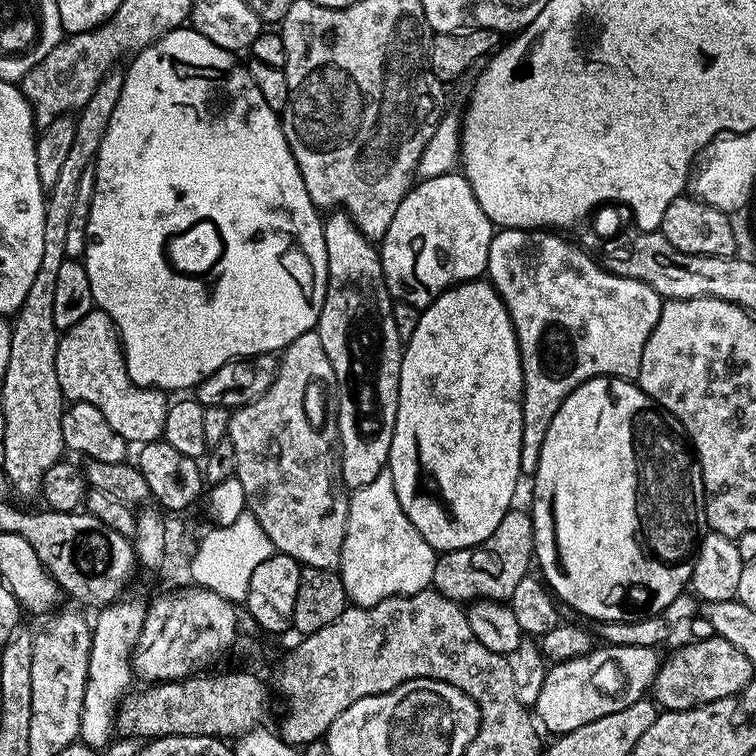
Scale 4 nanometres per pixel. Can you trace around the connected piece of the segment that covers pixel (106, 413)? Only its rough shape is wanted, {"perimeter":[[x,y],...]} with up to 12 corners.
{"perimeter":[[94,310],[61,335],[65,401],[102,410],[129,445],[161,439],[169,397],[134,383]]}

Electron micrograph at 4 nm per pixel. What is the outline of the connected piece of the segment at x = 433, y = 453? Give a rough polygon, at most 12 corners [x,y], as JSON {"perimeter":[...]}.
{"perimeter":[[487,279],[403,345],[386,471],[437,553],[498,530],[524,375]]}

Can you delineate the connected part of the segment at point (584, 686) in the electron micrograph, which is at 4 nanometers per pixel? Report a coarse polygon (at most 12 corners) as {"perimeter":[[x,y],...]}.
{"perimeter":[[610,644],[553,663],[534,706],[563,734],[634,706],[655,648]]}

